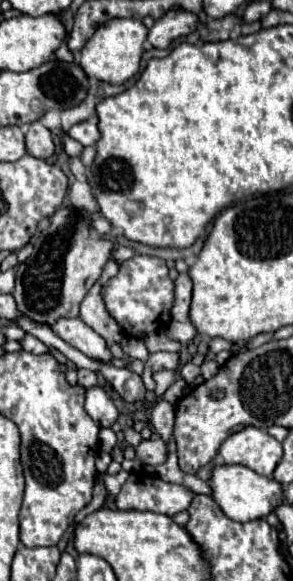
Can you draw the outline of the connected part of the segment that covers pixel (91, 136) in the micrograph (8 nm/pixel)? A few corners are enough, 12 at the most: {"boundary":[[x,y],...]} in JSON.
{"boundary":[[79,122],[67,134],[83,146],[101,138],[97,124]]}

